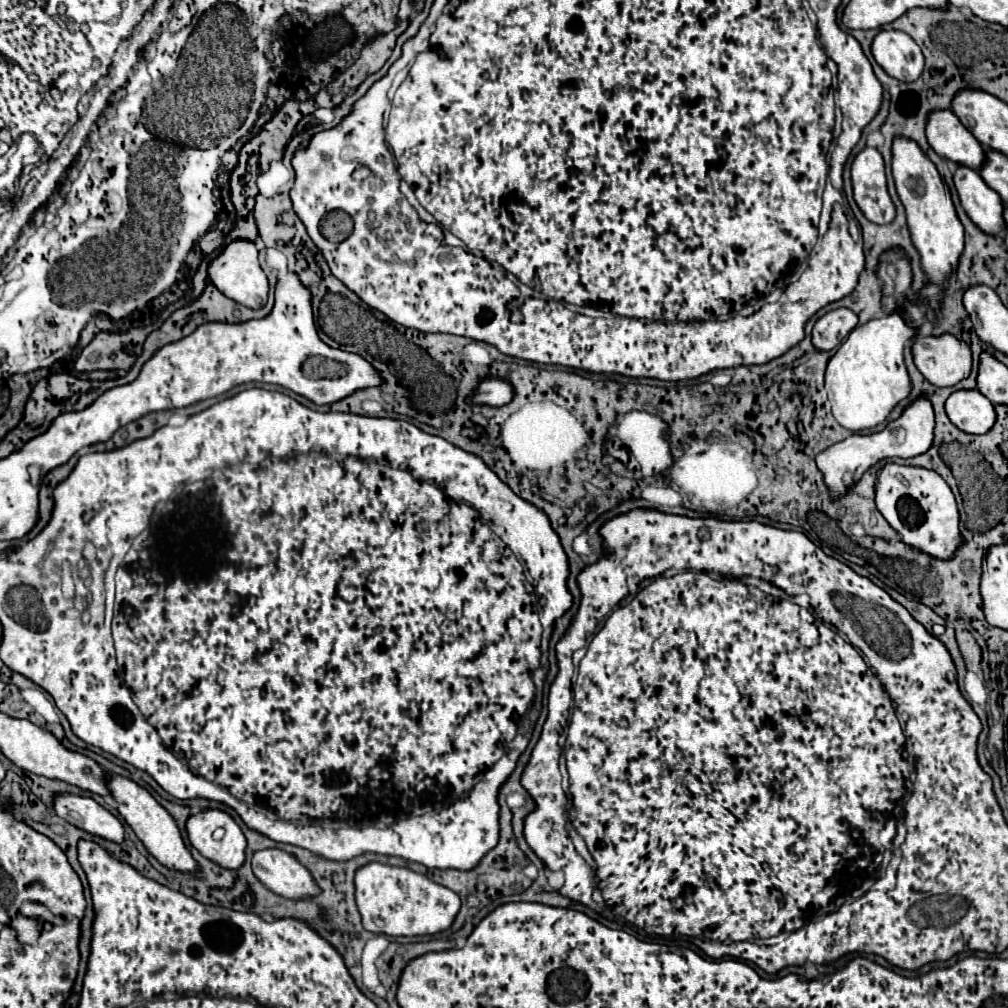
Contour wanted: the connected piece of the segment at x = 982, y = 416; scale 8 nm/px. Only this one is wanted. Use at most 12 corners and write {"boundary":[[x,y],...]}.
{"boundary":[[958,390],[946,414],[966,434],[986,434],[994,404],[978,390]]}

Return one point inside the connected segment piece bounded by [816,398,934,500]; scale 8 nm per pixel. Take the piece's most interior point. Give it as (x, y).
(843, 464)

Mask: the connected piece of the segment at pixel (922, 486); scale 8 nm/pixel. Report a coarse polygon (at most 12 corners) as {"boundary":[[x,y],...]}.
{"boundary":[[886,464],[876,506],[902,542],[938,560],[964,544],[950,486]]}

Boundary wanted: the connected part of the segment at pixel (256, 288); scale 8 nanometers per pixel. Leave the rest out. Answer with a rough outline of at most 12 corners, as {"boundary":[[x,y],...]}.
{"boundary":[[232,242],[212,260],[210,282],[230,300],[262,308],[268,278],[258,250]]}

